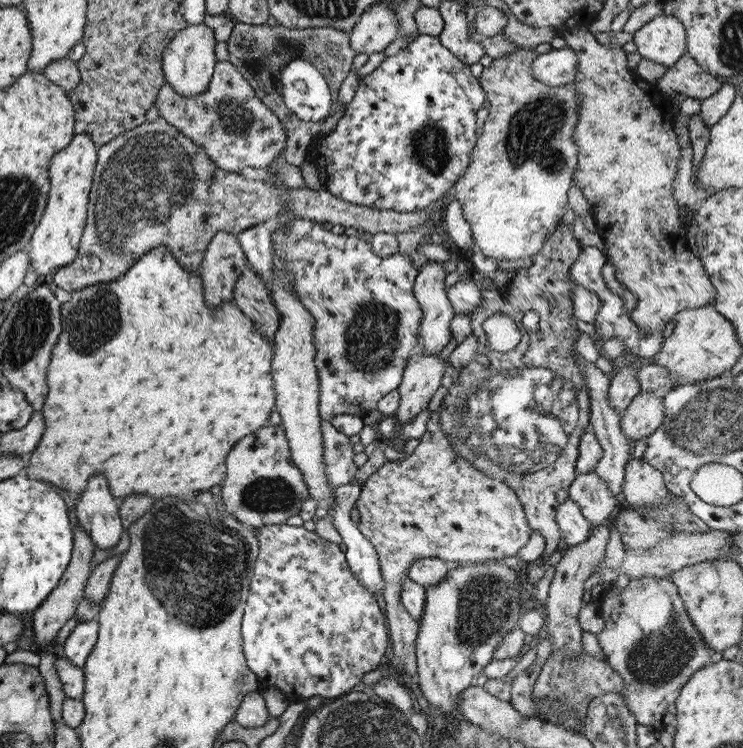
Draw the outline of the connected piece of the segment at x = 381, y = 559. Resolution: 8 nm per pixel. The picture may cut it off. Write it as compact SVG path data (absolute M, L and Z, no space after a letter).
M439 409L427 420L426 431L419 439L419 444L409 456L399 460L384 460L379 469L373 472L360 485L355 502L359 513L359 533L373 545L378 556L378 565L382 578L382 596L385 602L384 617L387 621L387 633L391 639L391 650L399 659L404 674L409 674L417 683L417 666L414 642L418 631L418 622L409 616L399 598L401 580L406 576L408 566L418 558L437 557L451 565L476 563L477 561L501 560L515 556L530 537L529 526L525 522L522 504L513 489L503 481L487 478L469 462L457 456L451 448L451 439L440 427Z

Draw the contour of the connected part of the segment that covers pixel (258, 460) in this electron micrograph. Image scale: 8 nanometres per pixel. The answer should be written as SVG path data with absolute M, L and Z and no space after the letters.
M266 425L239 438L227 453L225 468L226 475L217 497L228 515L249 528L258 530L260 527L285 523L289 517L297 516L302 502L308 497L306 484L300 470L291 461L287 439L280 425Z

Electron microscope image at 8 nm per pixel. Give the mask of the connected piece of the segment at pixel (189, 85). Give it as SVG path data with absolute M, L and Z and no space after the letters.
M201 21L197 24L188 24L180 28L169 45L162 51L162 73L165 84L171 85L173 90L182 97L192 97L203 92L212 77L212 72L216 63L215 38L213 30Z

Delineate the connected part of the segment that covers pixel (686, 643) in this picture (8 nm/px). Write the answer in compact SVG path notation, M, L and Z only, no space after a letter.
M639 577L630 578L617 592L606 589L599 602L598 614L604 622L601 632L596 634L602 656L607 664L619 674L626 689L622 699L633 714L636 724L655 726L661 731L667 725L676 724L675 699L680 688L693 675L709 662L712 651L707 649L695 626L686 613L676 586L669 578Z

